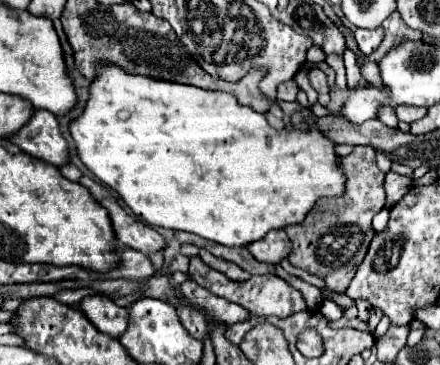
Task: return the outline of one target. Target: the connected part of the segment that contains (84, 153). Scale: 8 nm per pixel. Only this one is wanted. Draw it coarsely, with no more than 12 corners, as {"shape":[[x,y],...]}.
{"shape":[[96,63],[80,161],[244,247],[340,195],[334,143]]}

